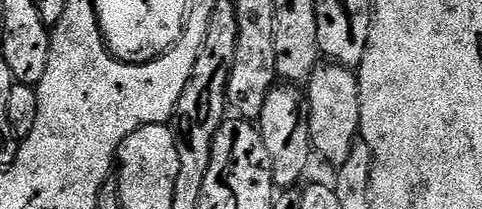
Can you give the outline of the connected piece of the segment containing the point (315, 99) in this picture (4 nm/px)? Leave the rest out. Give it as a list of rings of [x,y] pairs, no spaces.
[[[335,64],[317,65],[306,83],[306,105],[313,151],[319,157],[321,154],[332,168],[346,164],[350,148],[354,148],[360,132],[360,80],[357,71]]]

